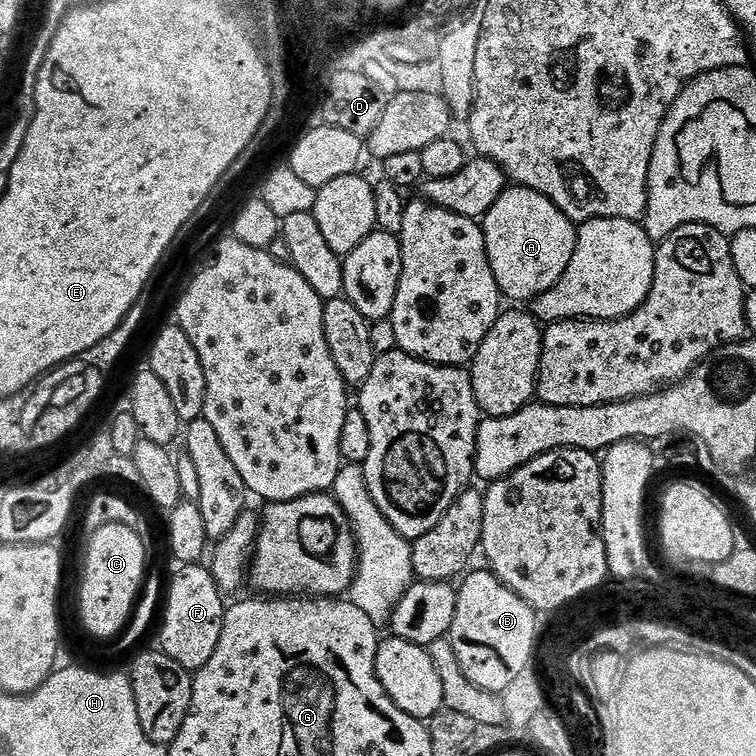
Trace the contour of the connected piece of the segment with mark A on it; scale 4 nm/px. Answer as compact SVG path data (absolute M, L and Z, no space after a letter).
M509 186L490 206L490 210L482 218L484 241L488 251L490 270L494 270L494 278L500 287L501 297L512 299L512 302L531 302L537 300L562 274L566 274L566 266L570 266L570 258L574 258L576 249L577 225L550 198L538 194L538 190L530 190L519 186Z

